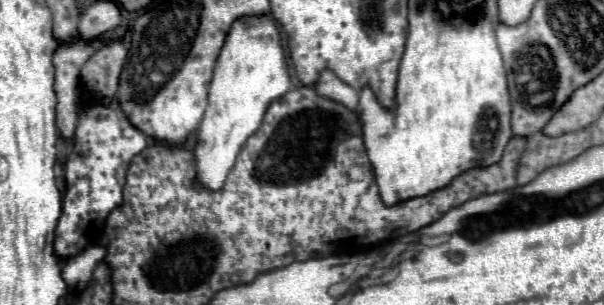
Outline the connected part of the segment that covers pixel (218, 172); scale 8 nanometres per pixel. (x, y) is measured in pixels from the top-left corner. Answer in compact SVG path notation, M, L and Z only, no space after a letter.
M250 16L234 22L226 44L214 66L208 92L208 106L198 130L194 148L196 178L194 182L206 190L220 190L232 170L240 148L262 126L266 110L292 88L286 56L280 44L276 24L268 16Z

